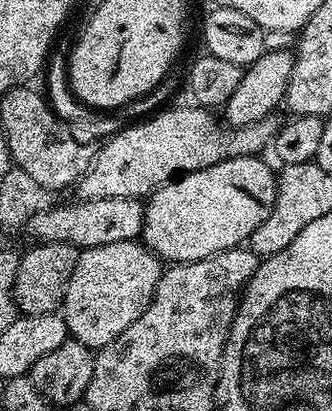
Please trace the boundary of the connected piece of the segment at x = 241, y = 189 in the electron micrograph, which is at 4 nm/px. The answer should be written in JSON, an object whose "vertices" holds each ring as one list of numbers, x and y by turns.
{"vertices":[[241,155,235,159,225,159,199,171,185,172,169,183,154,188,145,200,146,212,140,239,149,251,170,265,207,259,221,251,243,246,250,234,270,216,277,196,275,168,270,168,262,157]]}

